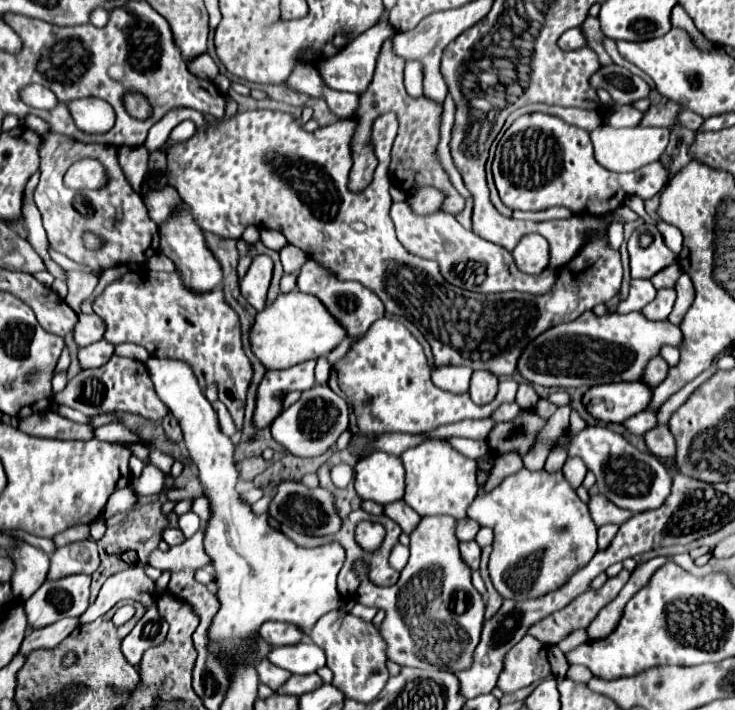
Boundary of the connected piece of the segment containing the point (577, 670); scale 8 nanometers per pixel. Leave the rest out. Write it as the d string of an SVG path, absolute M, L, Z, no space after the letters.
M572 665L566 674L568 679L582 684L587 684L592 676L590 669L588 667L582 667L582 665Z

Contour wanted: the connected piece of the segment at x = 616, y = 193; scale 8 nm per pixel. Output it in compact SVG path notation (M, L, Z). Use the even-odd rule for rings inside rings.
M528 113L510 125L496 147L492 173L500 199L510 209L542 211L566 207L572 213L588 215L606 215L630 195L650 199L666 187L670 177L662 161L622 175L604 169L594 157L588 131L568 127L562 119L546 113Z

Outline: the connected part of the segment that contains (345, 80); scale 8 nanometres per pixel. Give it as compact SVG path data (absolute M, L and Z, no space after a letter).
M384 17L374 27L370 27L362 35L358 35L348 47L344 47L344 51L340 55L334 55L332 59L316 65L322 79L326 81L326 85L332 89L338 89L338 91L350 91L350 93L362 95L368 89L368 83L372 81L372 75L376 69L374 67L376 55L380 55L380 45L384 45L384 39L390 39L392 35L394 35L394 27L392 27L390 19Z

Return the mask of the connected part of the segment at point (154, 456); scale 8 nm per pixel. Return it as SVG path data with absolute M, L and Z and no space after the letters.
M150 451L148 459L144 465L152 465L156 469L162 469L164 475L168 477L170 475L170 469L172 469L172 463L174 463L174 457L170 453L164 453L164 451Z

